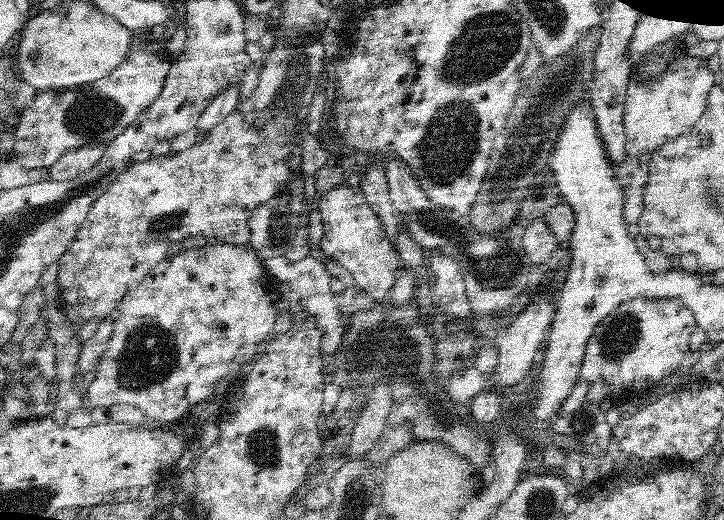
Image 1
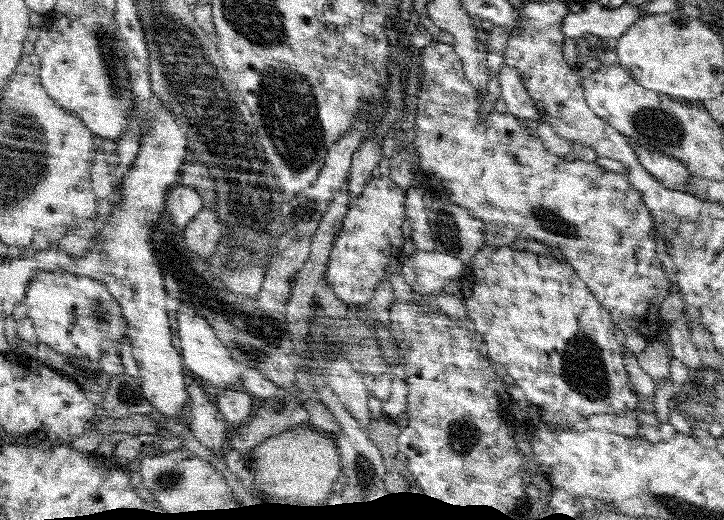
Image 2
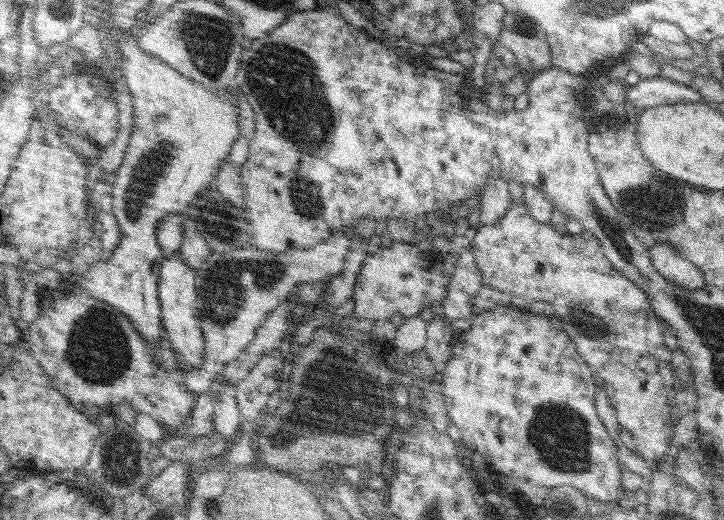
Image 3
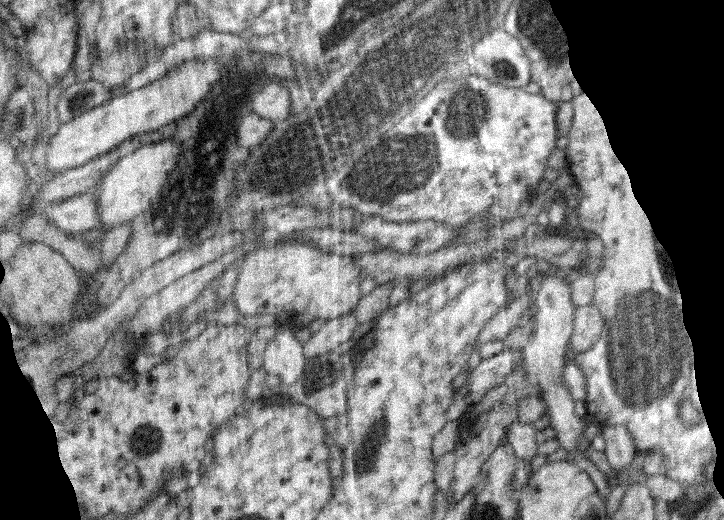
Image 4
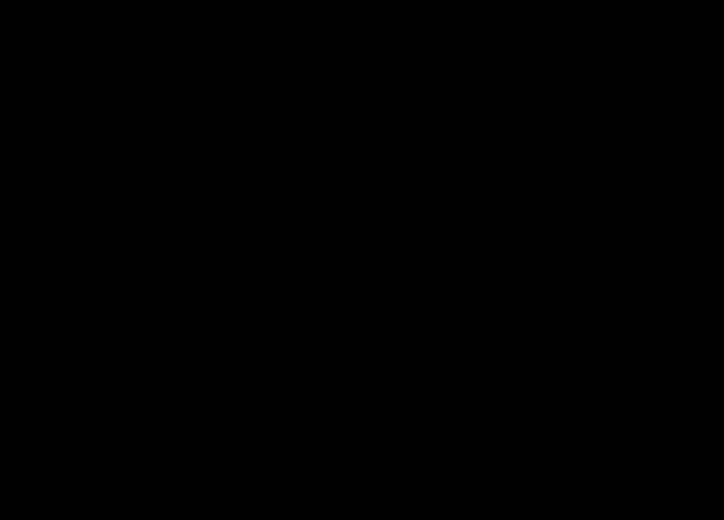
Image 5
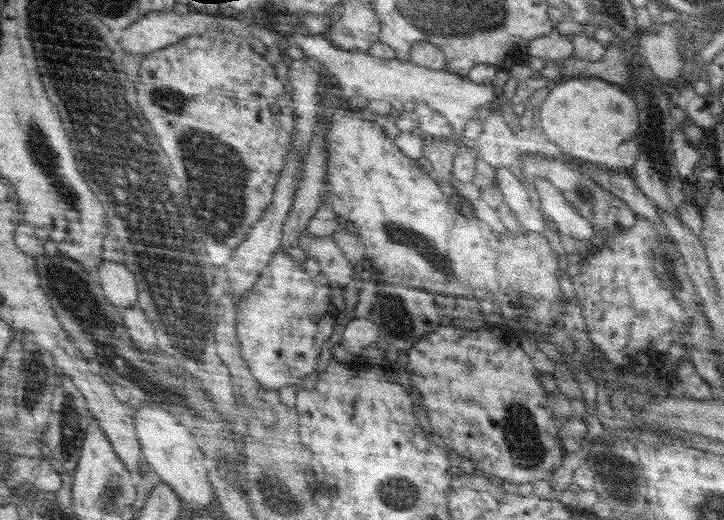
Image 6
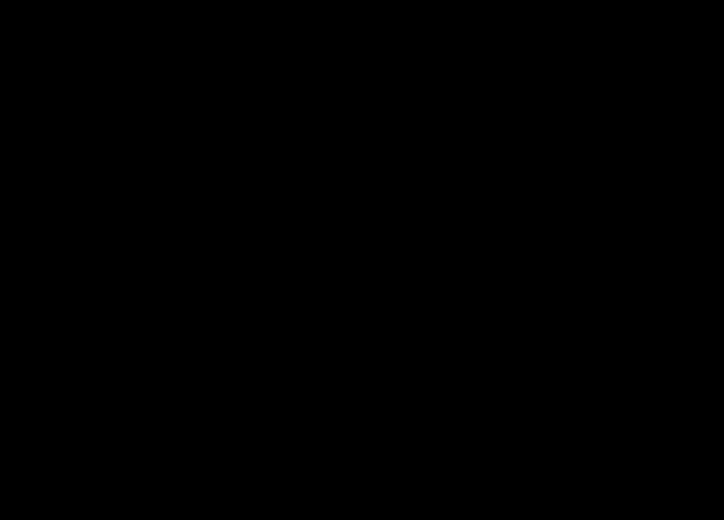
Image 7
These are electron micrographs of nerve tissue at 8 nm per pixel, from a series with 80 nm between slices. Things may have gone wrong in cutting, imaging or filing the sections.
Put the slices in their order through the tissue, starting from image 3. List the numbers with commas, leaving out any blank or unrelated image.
3, 1, 2, 4, 6

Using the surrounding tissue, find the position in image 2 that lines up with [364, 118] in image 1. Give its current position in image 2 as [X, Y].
[374, 105]

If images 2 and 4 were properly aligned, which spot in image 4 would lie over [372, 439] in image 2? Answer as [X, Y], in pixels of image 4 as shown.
[101, 355]

